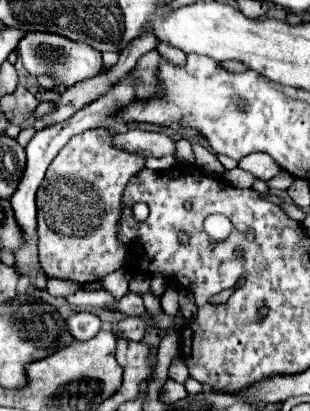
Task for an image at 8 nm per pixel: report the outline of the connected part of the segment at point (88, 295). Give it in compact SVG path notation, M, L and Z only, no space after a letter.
M79 290L75 294L69 294L67 300L81 308L103 308L107 304L113 304L115 296L111 296L107 290Z

